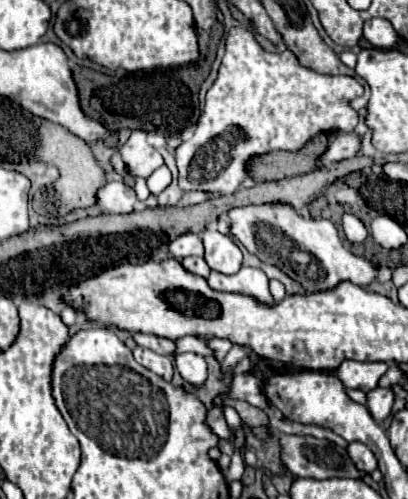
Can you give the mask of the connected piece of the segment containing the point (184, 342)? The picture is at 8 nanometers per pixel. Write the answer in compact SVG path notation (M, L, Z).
M180 337L180 339L176 339L174 343L176 343L174 355L186 353L186 351L192 351L192 353L198 353L198 355L204 355L204 357L212 355L212 351L206 347L206 343L200 341L200 339L194 339L194 337Z

